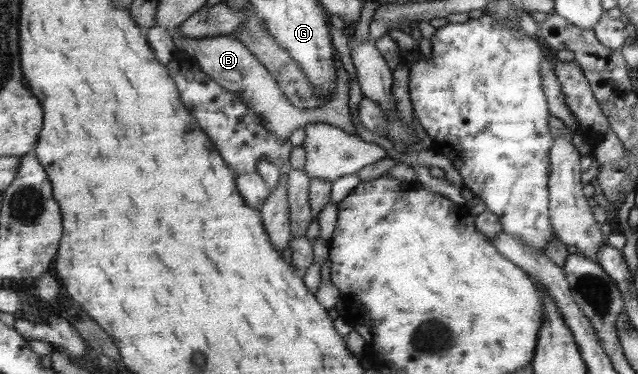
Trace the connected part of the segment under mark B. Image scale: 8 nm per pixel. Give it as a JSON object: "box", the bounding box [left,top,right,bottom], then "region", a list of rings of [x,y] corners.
{"box":[180,36,356,140],"region":[[[220,36],[220,38],[205,38],[205,39],[184,39],[180,43],[180,50],[183,50],[188,54],[198,60],[201,68],[212,76],[219,84],[222,84],[228,91],[235,93],[238,97],[242,98],[247,106],[252,111],[256,111],[256,115],[262,119],[262,125],[265,125],[271,132],[274,132],[281,140],[289,140],[292,132],[300,126],[308,126],[312,123],[324,123],[324,125],[338,126],[341,127],[345,132],[349,134],[356,135],[354,125],[352,124],[352,115],[350,115],[350,75],[344,67],[344,63],[340,61],[340,55],[336,54],[335,66],[337,67],[337,82],[335,85],[338,87],[337,91],[331,95],[329,102],[322,104],[321,107],[311,108],[310,110],[306,108],[298,108],[286,97],[286,94],[282,91],[279,83],[276,81],[274,75],[272,75],[266,66],[258,59],[250,49],[246,47],[246,44],[242,43],[241,40],[232,38],[230,36]]]}

